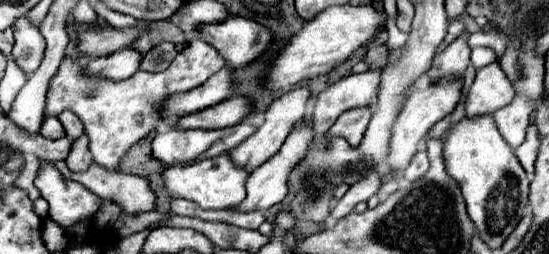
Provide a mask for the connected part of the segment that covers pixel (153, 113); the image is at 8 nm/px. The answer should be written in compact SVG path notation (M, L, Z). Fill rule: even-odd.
M201 38L185 42L183 50L175 56L175 60L167 70L157 74L137 70L131 78L119 82L87 74L85 60L63 58L57 74L49 82L45 116L57 116L65 108L77 112L77 116L85 124L85 132L89 134L91 140L89 148L93 160L109 172L119 172L119 162L123 154L135 142L139 142L139 138L145 138L149 132L161 128L163 124L169 128L175 126L175 120L163 116L163 102L173 94L189 92L201 86L209 76L213 76L223 66L225 66L223 56Z

